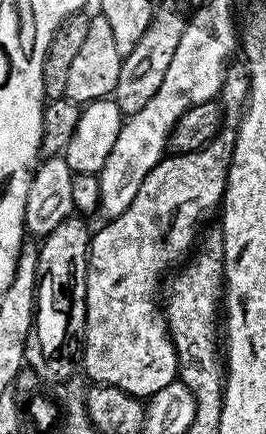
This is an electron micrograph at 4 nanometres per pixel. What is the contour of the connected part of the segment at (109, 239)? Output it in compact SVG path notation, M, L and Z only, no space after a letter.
M233 60L225 67L219 101L221 127L217 135L201 150L163 157L161 162L155 164L151 172L148 172L135 195L135 200L131 200L131 208L127 208L127 212L123 212L117 218L108 219L104 223L106 226L98 234L96 231L89 239L89 263L85 281L87 292L83 373L90 383L114 386L131 396L148 400L155 392L167 388L167 384L178 381L177 353L169 335L165 315L159 309L159 291L166 277L165 269L173 265L176 267L194 249L199 231L202 229L201 221L213 209L214 213L222 205L225 197L225 185L229 179L229 165L235 152L235 140L241 127L241 117L245 115L245 106L249 102L249 68L244 61Z

